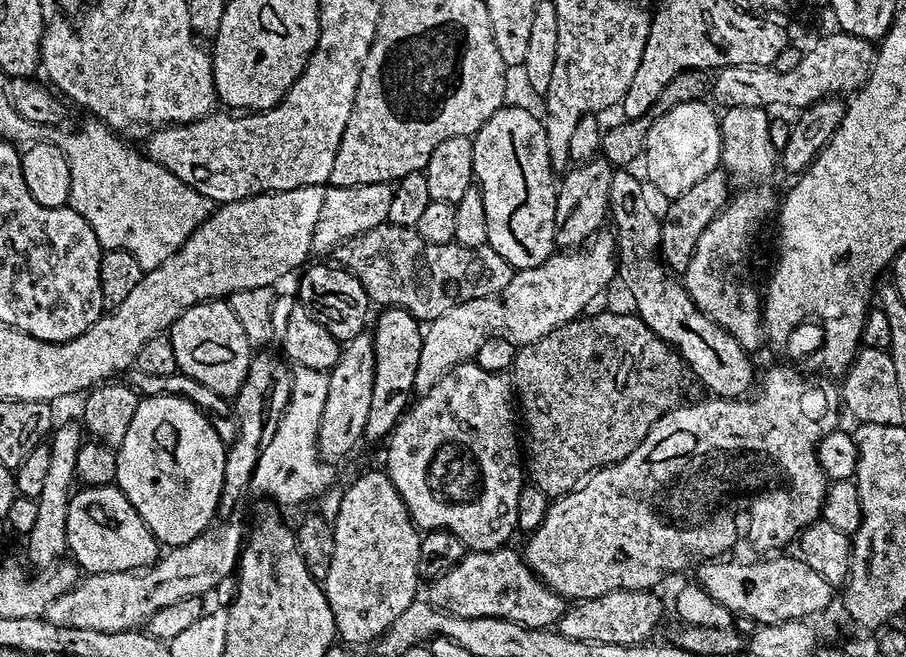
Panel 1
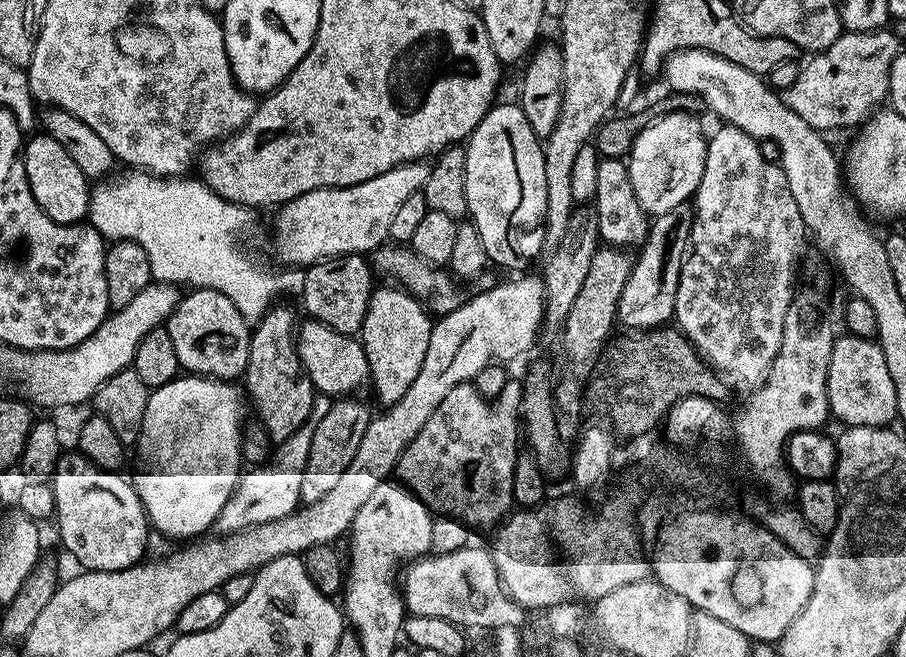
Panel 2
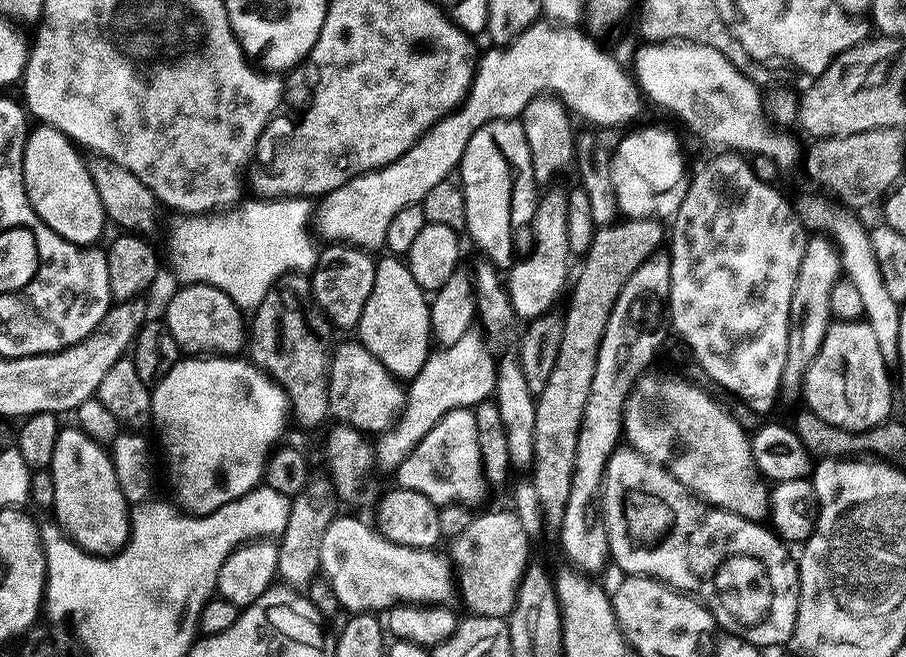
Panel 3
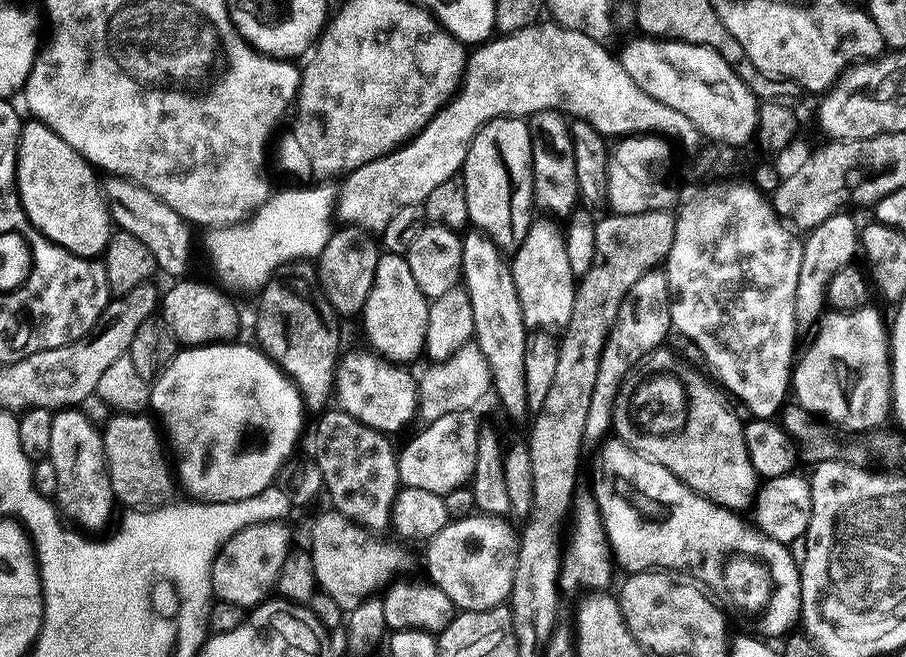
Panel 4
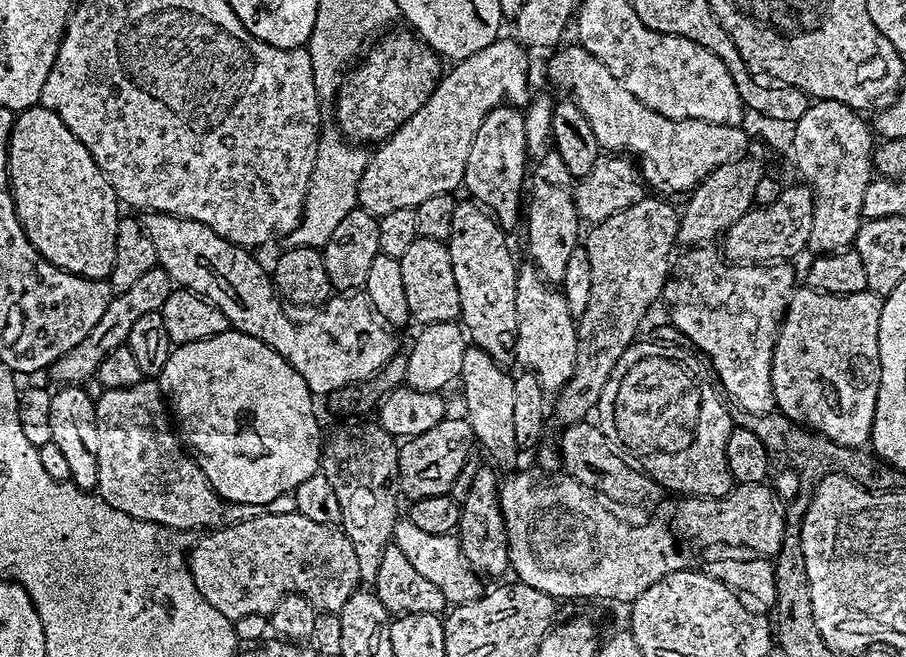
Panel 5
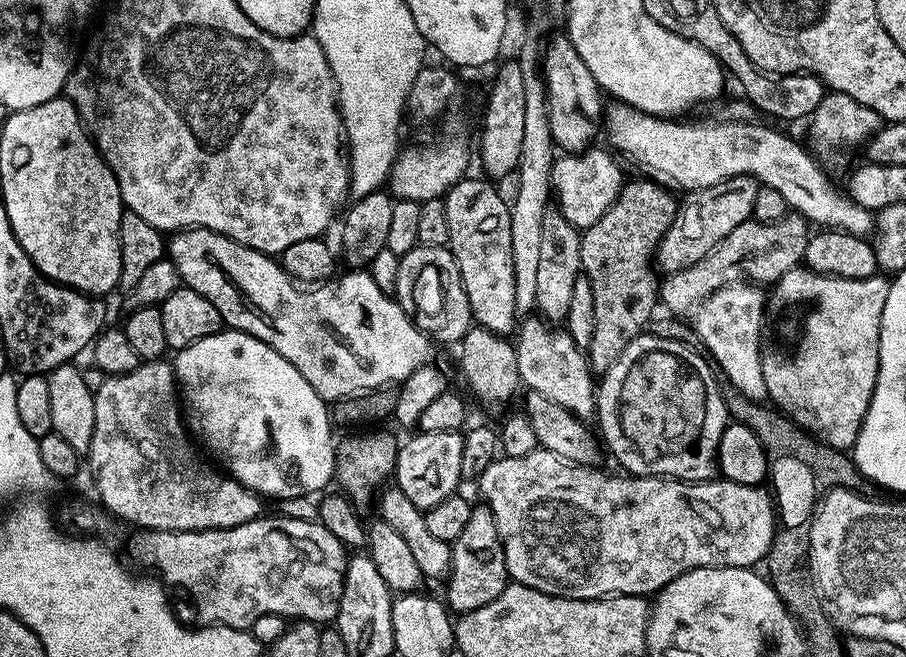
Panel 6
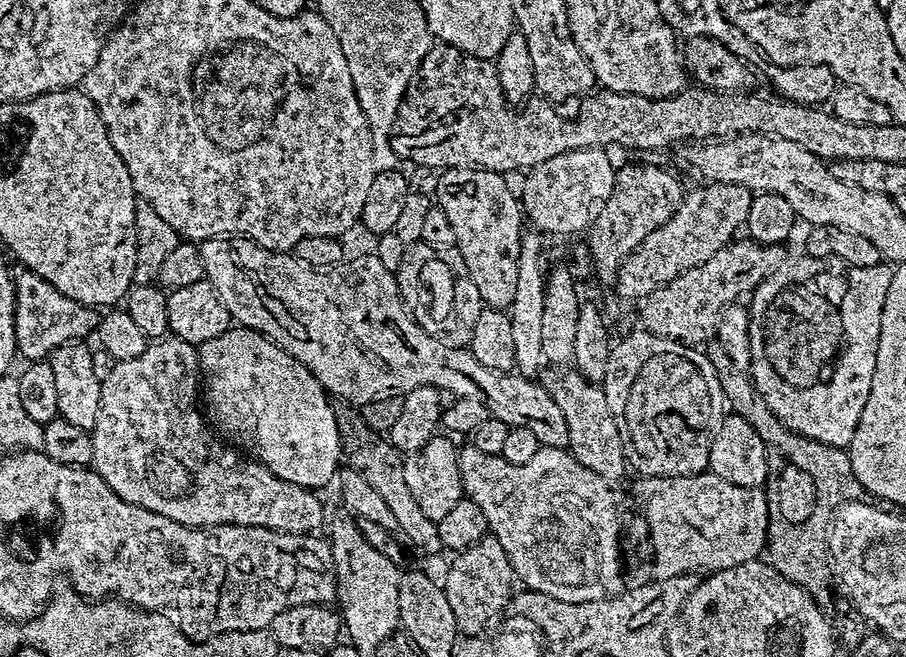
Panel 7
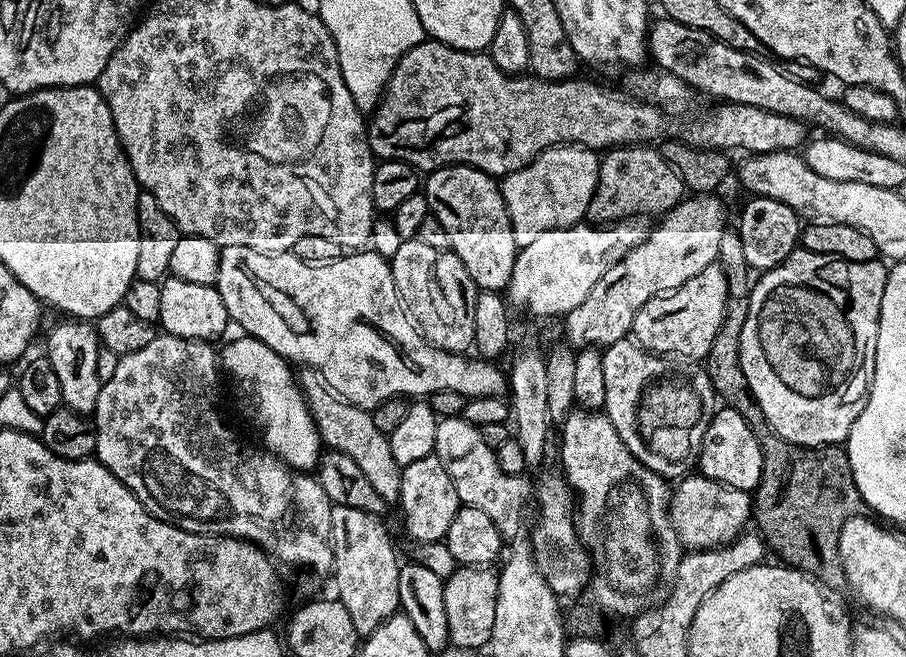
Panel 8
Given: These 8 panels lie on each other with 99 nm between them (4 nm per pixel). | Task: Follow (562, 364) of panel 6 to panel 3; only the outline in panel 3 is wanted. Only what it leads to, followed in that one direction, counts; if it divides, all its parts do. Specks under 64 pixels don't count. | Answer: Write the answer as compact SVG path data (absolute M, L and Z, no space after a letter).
M549 187L548 193L539 197L536 213L532 215L530 231L532 231L532 253L525 260L517 259L506 272L508 300L512 304L513 313L521 316L524 322L540 316L553 309L552 302L557 298L568 276L568 239L566 238L566 206L567 191L562 187Z

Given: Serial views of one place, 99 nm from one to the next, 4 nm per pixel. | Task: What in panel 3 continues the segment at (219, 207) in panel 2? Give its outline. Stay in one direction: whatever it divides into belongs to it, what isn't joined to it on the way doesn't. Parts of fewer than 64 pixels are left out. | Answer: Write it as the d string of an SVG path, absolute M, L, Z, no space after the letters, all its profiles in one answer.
M251 198L245 199L243 202L237 203L235 206L229 207L227 210L216 210L211 214L180 214L175 218L176 221L168 228L168 260L166 256L166 264L172 267L174 275L180 279L181 285L186 284L209 284L218 290L222 290L233 300L241 310L255 310L262 302L262 298L266 298L268 292L273 291L277 287L276 279L284 276L287 272L305 272L311 273L317 267L316 248L308 241L307 230L310 230L310 219L314 214L314 204L308 198Z

